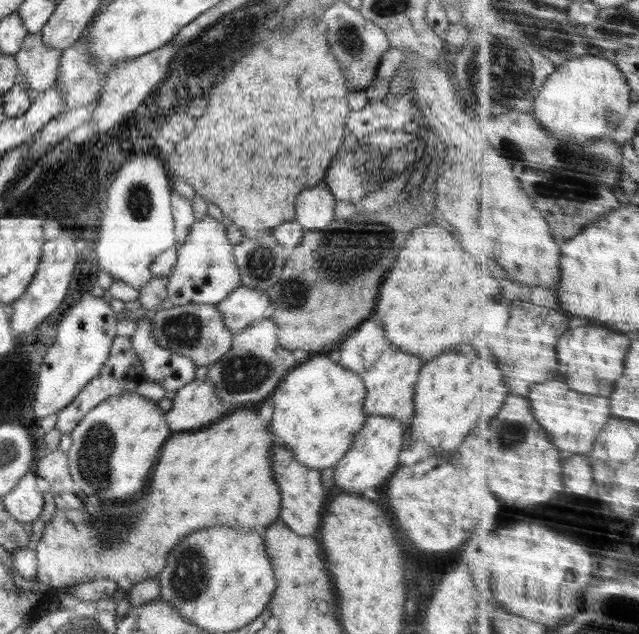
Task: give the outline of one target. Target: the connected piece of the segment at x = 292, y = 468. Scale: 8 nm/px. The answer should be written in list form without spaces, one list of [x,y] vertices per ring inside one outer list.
[[[277,443],[271,449],[273,460],[273,478],[279,486],[281,494],[281,509],[278,516],[295,532],[295,534],[311,536],[316,535],[322,522],[321,513],[327,496],[327,489],[321,482],[321,471],[309,468],[293,457],[293,452],[287,446]]]

